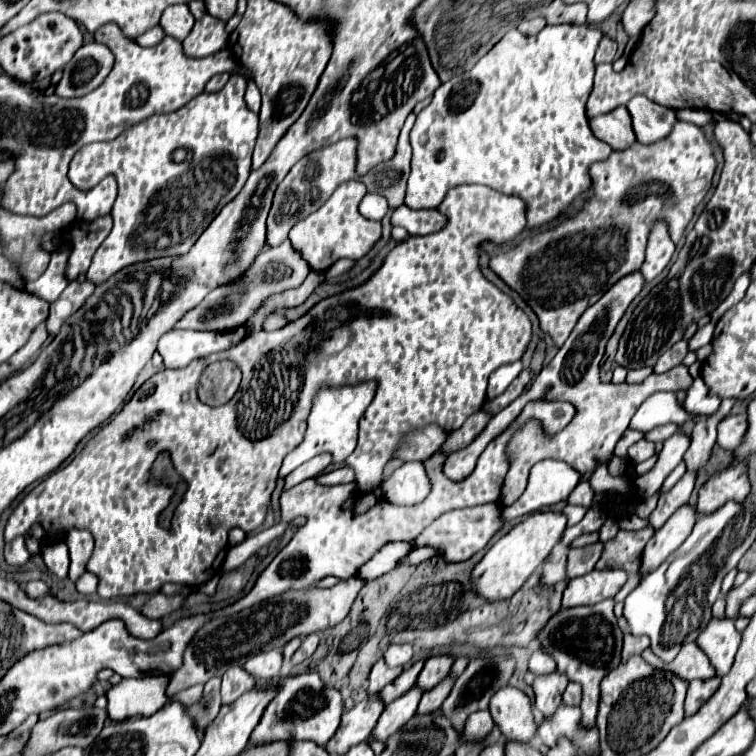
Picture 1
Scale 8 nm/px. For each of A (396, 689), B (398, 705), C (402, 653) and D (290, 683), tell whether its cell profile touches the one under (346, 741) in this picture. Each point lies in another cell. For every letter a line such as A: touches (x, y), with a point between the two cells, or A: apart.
A: touches (380, 700)
B: touches (376, 723)
C: apart
D: touches (336, 729)

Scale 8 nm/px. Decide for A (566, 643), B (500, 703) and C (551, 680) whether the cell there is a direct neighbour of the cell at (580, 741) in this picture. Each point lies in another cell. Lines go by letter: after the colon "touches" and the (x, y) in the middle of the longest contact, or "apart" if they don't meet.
A: touches (583, 721)
B: touches (537, 725)
C: touches (551, 714)

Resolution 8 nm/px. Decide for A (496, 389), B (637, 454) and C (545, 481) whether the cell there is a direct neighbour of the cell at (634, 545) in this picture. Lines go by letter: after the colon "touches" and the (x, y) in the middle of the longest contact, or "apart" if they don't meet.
A: apart
B: apart
C: apart

